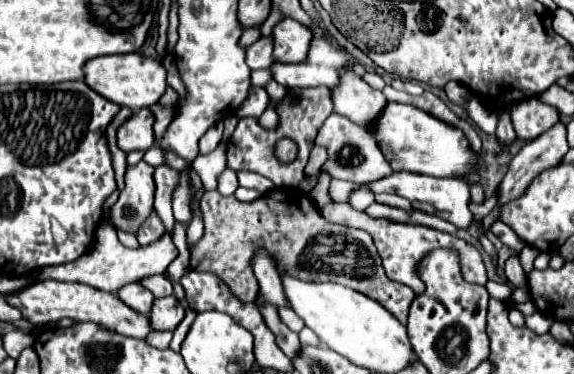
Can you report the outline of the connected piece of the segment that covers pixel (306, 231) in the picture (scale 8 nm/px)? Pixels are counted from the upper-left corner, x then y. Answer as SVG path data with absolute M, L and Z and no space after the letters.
M275 188L267 194L263 194L261 198L253 200L253 202L239 202L235 196L221 196L217 190L209 190L203 194L201 198L201 210L203 210L203 236L199 242L191 244L189 252L189 266L193 270L199 272L213 272L217 274L231 290L235 296L239 296L243 302L251 302L251 298L255 300L257 292L259 292L259 284L253 276L253 264L251 264L251 256L253 250L257 248L267 248L271 252L271 258L275 260L279 270L285 270L299 278L299 280L307 280L307 282L339 282L347 288L353 288L357 292L367 294L369 298L377 300L381 306L385 306L401 324L407 322L407 312L409 306L415 298L415 292L411 292L411 288L393 282L385 276L385 270L381 266L381 258L377 254L377 248L371 240L369 232L357 230L357 228L349 228L349 226L339 226L339 224L331 224L327 222L319 210L315 208L315 204L311 202L309 196L303 196L303 192L293 190L293 188Z

